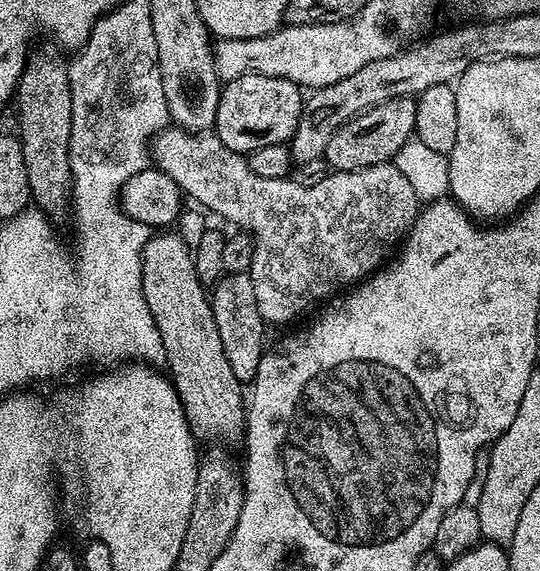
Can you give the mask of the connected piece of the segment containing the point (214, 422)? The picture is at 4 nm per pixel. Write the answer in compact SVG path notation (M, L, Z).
M172 232L153 233L144 246L142 292L156 321L160 342L168 357L166 370L172 385L176 387L177 396L180 397L188 427L201 443L212 442L208 444L232 448L232 445L239 438L241 441L246 434L246 390L240 387L243 386L241 379L234 376L234 372L230 369L230 360L226 360L226 351L222 348L222 336L218 336L218 324L214 324L210 294L196 271L193 251L178 235L168 233Z

